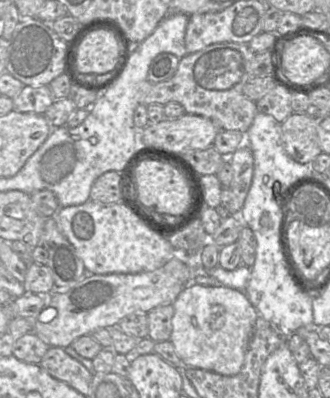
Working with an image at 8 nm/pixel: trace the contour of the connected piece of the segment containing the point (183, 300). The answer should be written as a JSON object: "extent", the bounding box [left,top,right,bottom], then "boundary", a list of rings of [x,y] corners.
{"extent":[169,283,258,376],"boundary":[[[189,283],[173,302],[172,333],[169,341],[187,367],[225,376],[240,372],[258,312],[244,291],[226,286]]]}

